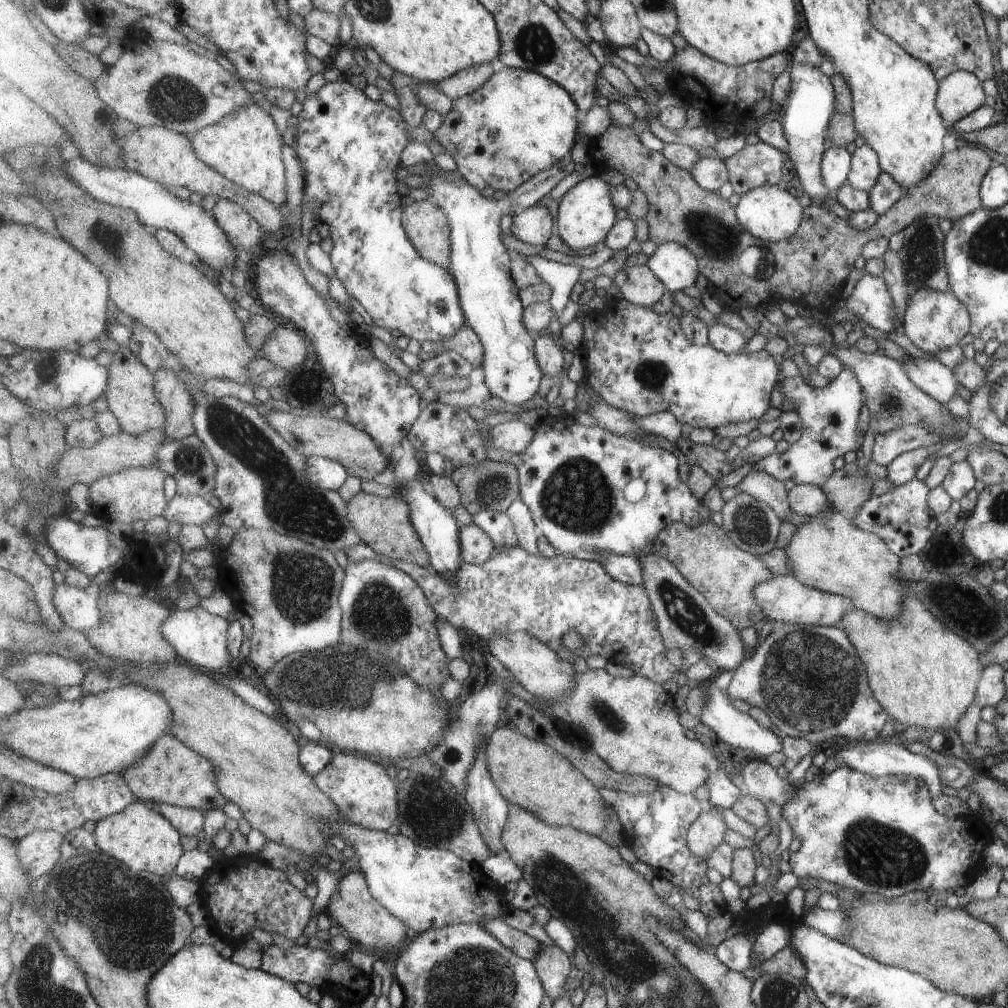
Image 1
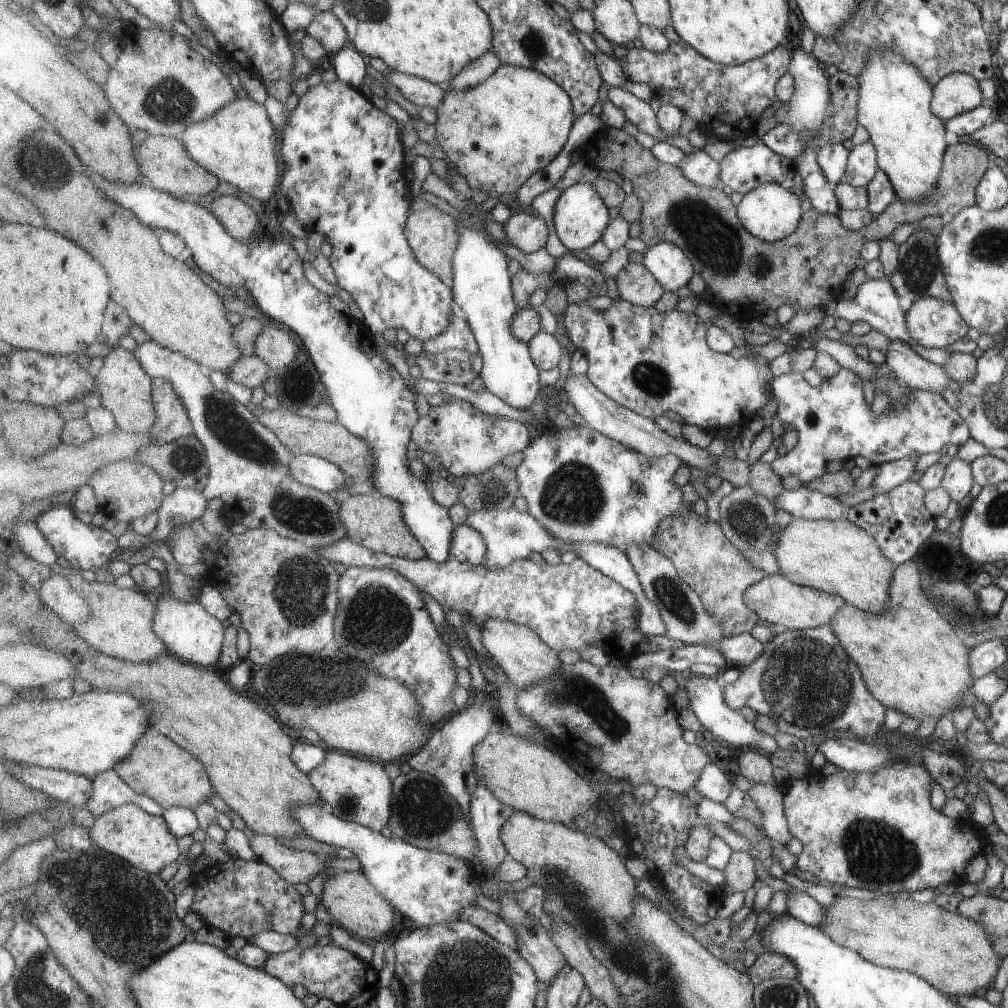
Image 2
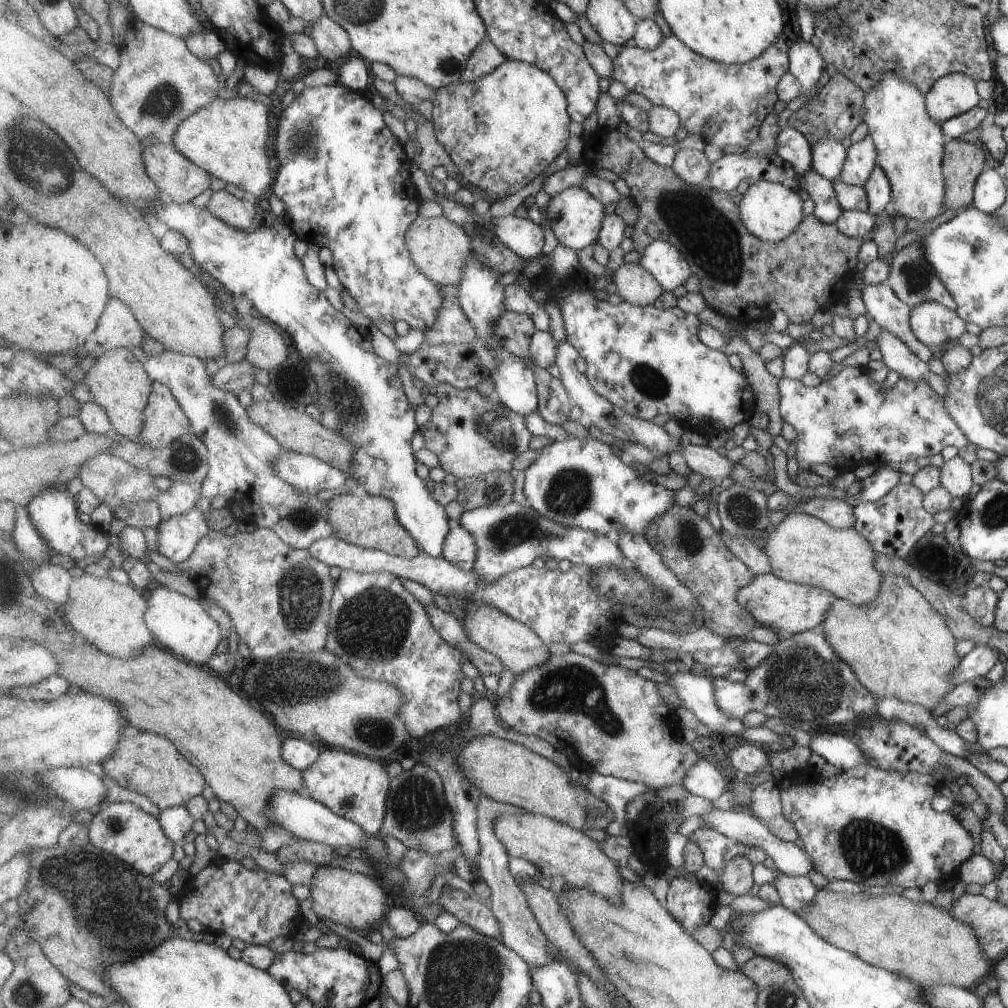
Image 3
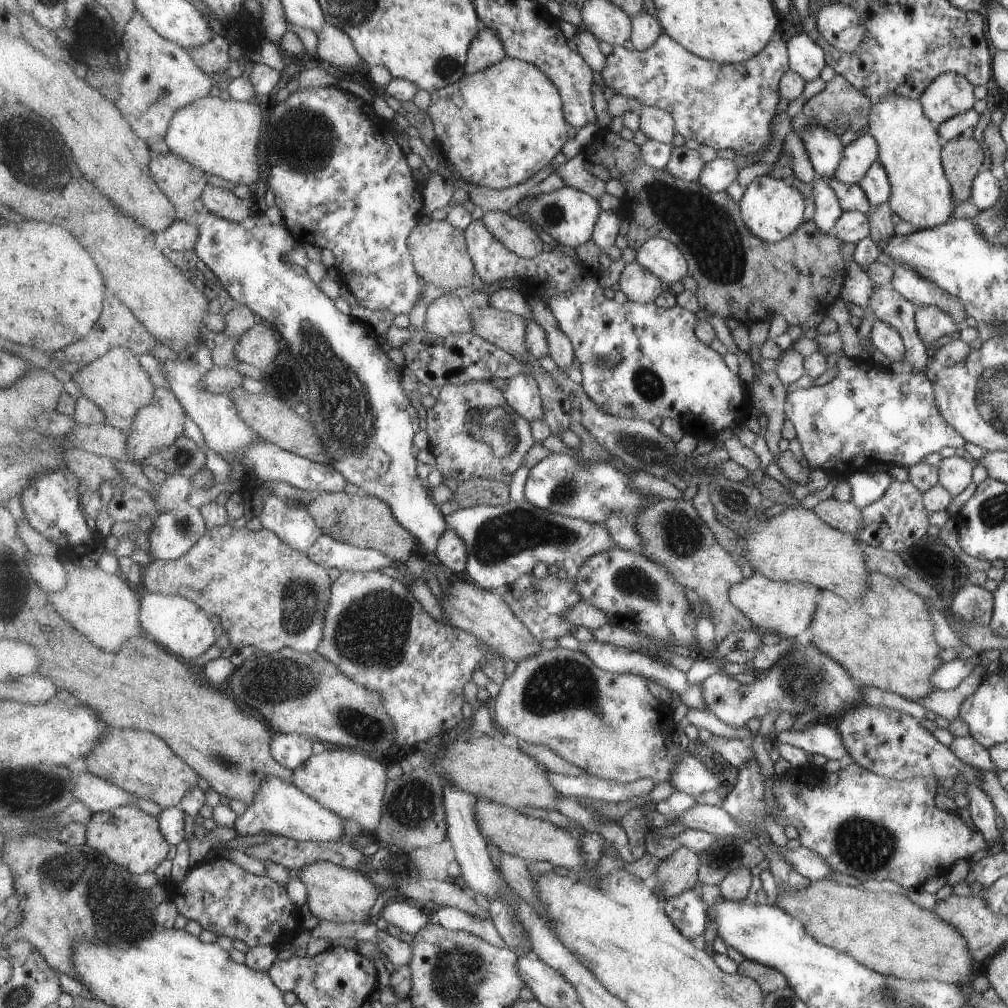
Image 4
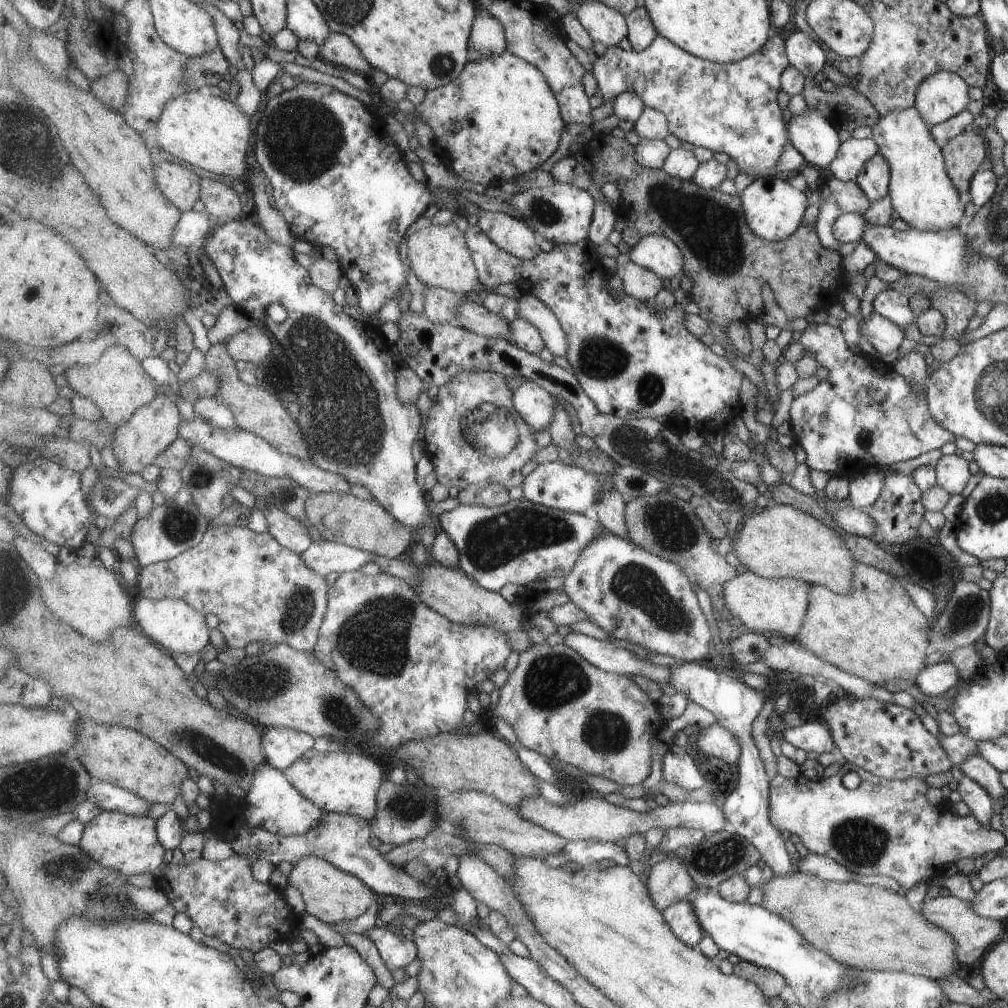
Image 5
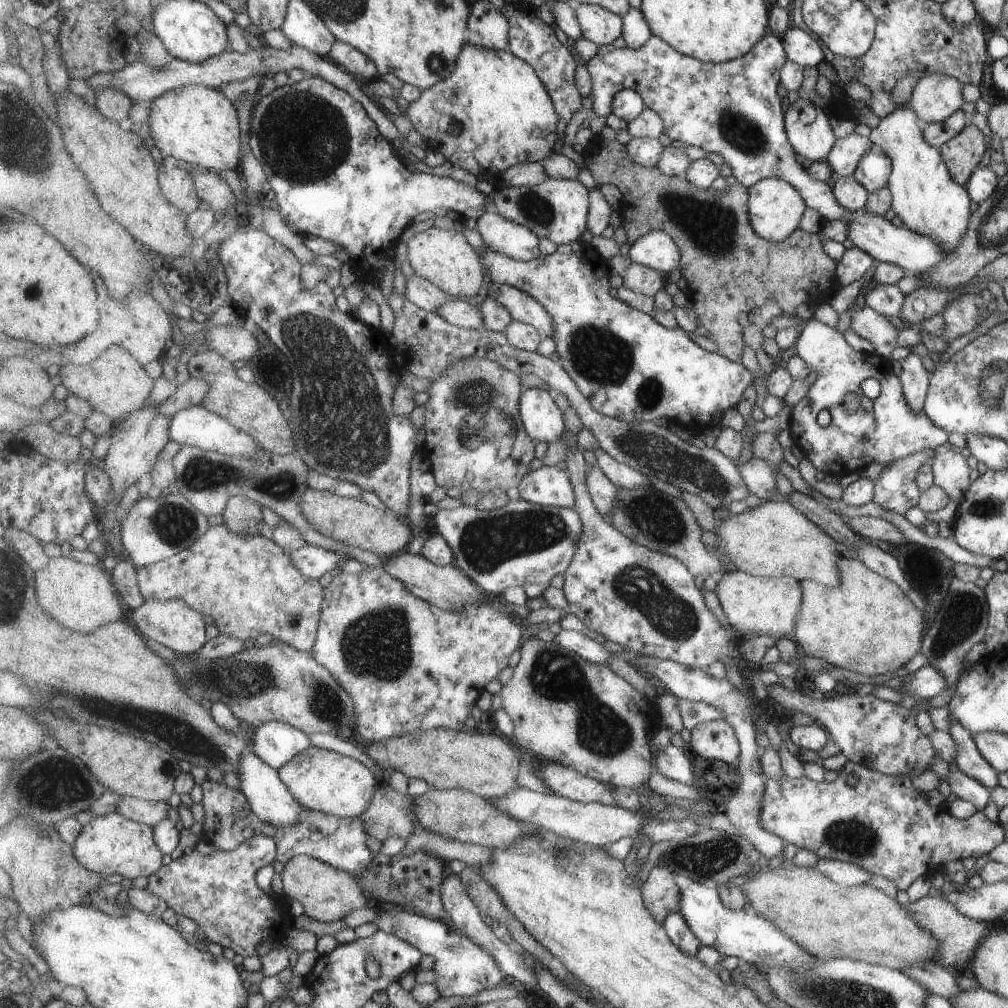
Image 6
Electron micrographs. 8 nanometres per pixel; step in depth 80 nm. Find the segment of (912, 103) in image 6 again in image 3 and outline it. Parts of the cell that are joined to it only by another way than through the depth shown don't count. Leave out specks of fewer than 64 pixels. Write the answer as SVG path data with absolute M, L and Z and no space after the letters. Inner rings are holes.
M949 73L937 79L924 94L928 115L939 124L976 106L977 82L961 73Z

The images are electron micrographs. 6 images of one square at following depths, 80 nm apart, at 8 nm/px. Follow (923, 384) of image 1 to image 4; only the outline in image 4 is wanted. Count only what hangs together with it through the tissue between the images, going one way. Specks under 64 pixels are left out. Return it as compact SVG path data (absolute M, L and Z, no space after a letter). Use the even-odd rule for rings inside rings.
M873 320L871 330L868 334L868 342L882 352L891 362L901 362L907 372L924 372L921 369L913 371L912 367L902 360L904 357L904 346L899 333L891 328L886 322Z

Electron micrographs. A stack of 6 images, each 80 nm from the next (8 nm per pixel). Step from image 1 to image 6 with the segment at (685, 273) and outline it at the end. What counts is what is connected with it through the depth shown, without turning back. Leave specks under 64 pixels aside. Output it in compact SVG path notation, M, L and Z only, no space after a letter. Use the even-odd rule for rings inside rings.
M663 229L649 231L636 240L629 250L632 263L639 263L667 277L676 268L680 268L682 252L677 241Z

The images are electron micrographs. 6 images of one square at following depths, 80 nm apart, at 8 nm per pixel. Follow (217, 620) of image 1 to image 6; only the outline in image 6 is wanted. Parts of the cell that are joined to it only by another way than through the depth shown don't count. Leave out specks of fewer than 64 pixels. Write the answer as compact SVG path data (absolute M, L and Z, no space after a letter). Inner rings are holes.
M147 599L139 608L132 610L130 620L145 638L155 640L177 653L191 655L203 648L209 639L205 618L183 599Z

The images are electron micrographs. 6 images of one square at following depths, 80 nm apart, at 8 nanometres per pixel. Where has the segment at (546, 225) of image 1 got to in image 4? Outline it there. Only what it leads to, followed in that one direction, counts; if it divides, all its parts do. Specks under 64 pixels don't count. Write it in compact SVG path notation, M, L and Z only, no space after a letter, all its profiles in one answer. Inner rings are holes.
M486 211L482 219L490 231L519 256L530 259L543 252L541 236L527 222L505 211Z

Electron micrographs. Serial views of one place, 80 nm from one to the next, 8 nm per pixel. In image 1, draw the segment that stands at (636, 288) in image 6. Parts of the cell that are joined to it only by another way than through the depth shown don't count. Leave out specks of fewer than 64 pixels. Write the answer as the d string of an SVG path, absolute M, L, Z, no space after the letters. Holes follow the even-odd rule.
M632 265L621 269L613 279L623 298L636 305L652 307L669 292L649 265Z

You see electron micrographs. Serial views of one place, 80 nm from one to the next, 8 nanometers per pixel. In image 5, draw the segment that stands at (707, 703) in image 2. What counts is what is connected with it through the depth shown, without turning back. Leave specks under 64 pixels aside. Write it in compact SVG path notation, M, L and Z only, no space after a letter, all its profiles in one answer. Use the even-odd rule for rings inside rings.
M571 631L564 637L563 644L574 648L591 664L609 672L627 676L645 675L658 683L670 683L672 679L672 672L669 667L653 666L653 664L646 662L645 658L644 660L639 660L628 649L617 647L611 642L605 642Z

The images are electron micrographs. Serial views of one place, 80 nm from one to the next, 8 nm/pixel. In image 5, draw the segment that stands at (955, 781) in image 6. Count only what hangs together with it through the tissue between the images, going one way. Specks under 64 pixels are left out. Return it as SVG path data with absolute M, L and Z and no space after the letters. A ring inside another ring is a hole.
M961 775L957 781L956 791L959 793L961 801L968 805L969 812L984 827L991 827L990 816L993 812L991 809L993 800L984 791L984 788L965 775Z

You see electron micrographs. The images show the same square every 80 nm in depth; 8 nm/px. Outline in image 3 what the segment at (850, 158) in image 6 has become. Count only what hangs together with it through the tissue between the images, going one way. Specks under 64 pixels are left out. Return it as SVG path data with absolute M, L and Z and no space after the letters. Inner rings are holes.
M867 133L861 140L851 143L846 148L846 155L837 178L845 184L861 187L876 166L875 158L877 158L875 145L873 145L872 136Z

